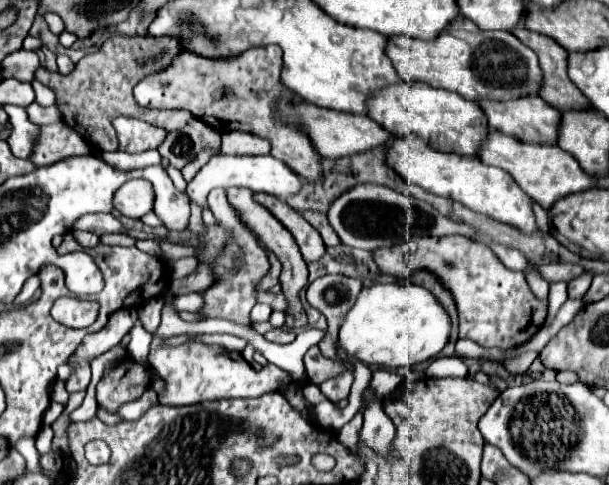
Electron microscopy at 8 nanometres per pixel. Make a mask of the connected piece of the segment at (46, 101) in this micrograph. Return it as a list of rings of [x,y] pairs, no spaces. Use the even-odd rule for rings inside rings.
[[[32,81],[32,87],[34,87],[34,93],[36,93],[36,101],[42,105],[42,107],[50,107],[54,105],[56,97],[54,97],[54,91],[50,91],[46,85],[42,85],[40,81]]]

